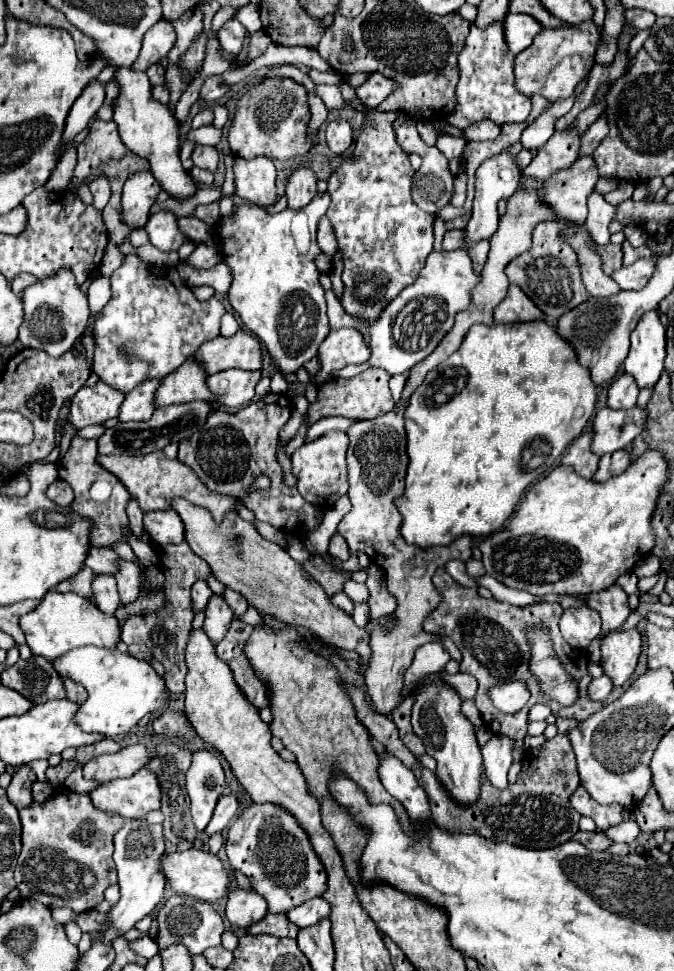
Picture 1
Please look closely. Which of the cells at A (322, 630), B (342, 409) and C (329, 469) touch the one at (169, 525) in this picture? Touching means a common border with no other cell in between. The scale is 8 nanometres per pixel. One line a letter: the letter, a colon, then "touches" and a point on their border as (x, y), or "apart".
A: touches (181, 521)
B: apart
C: apart

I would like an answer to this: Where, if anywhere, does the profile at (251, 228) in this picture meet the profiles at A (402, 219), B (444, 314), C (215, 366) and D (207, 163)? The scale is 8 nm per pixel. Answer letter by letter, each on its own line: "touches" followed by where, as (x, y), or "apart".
A: touches (329, 202)
B: touches (325, 300)
C: touches (255, 336)
D: apart

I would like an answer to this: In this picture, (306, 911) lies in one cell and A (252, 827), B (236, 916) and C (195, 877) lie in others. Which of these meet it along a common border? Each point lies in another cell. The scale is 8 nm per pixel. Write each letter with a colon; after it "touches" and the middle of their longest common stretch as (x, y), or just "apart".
A: touches (302, 903)
B: apart
C: apart

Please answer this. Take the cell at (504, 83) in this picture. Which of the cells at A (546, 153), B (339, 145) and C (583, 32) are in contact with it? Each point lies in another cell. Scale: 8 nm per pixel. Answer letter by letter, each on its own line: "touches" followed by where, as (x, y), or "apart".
A: apart
B: apart
C: touches (514, 80)

